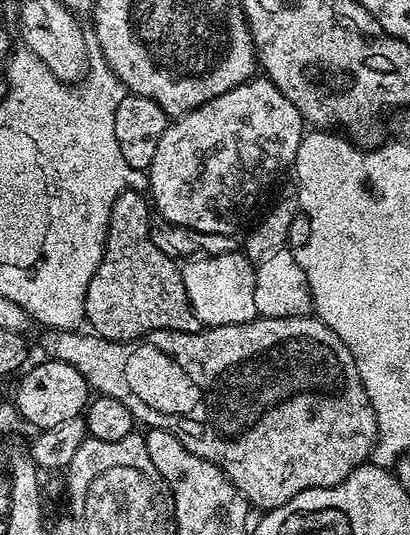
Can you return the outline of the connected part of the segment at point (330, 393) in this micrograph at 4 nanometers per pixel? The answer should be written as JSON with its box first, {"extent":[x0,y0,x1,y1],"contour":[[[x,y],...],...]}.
{"extent":[104,316,377,512],"contour":[[[258,316],[251,322],[244,322],[242,326],[214,326],[202,329],[195,334],[155,330],[152,334],[140,339],[132,348],[124,351],[121,372],[107,372],[107,392],[104,397],[116,397],[132,411],[146,410],[146,427],[171,432],[195,456],[214,462],[228,476],[231,484],[239,488],[239,492],[249,502],[250,507],[262,506],[260,509],[265,512],[283,505],[284,502],[291,500],[304,490],[339,485],[348,474],[364,467],[361,465],[365,461],[367,463],[370,461],[377,445],[377,411],[363,388],[359,368],[355,368],[355,360],[351,352],[347,352],[347,344],[343,344],[343,340],[335,336],[331,327],[316,316],[304,318]]]}

